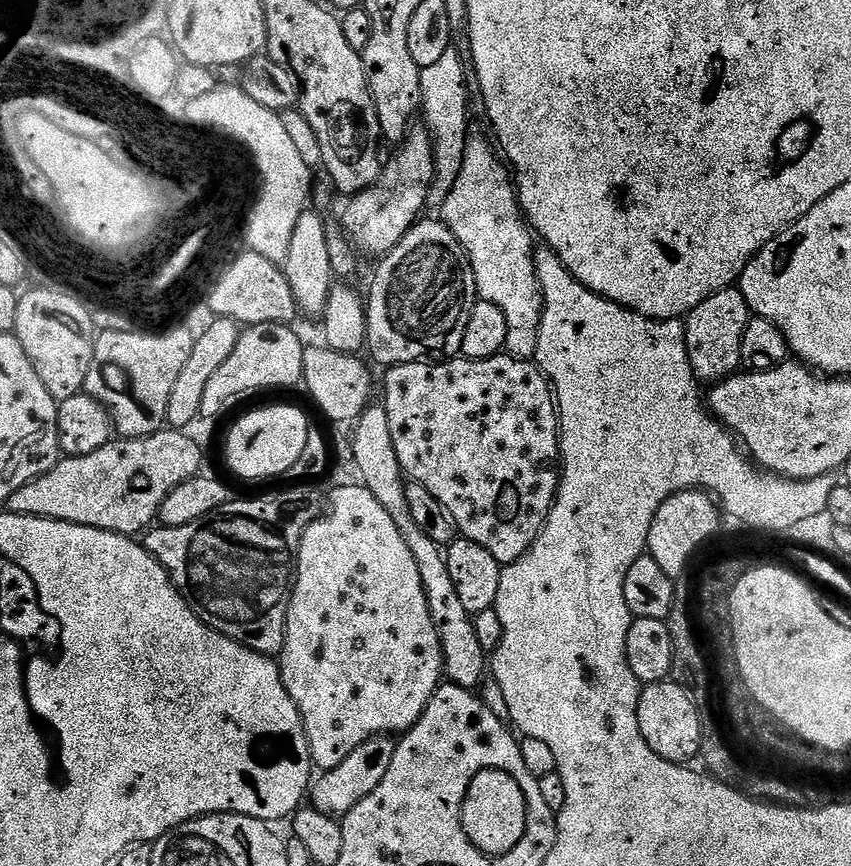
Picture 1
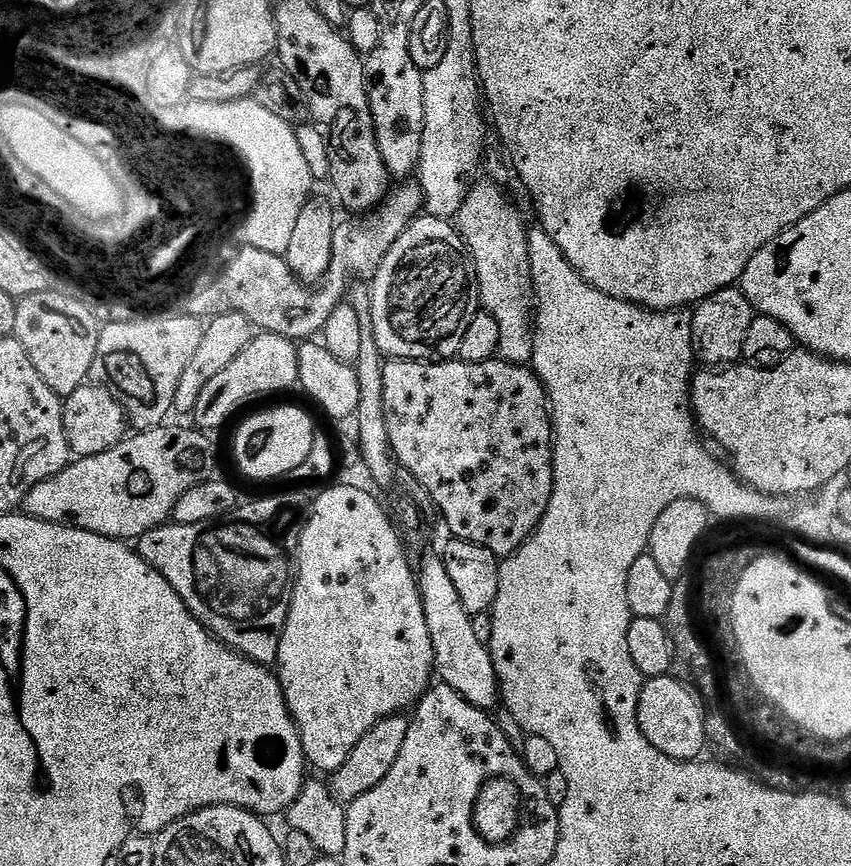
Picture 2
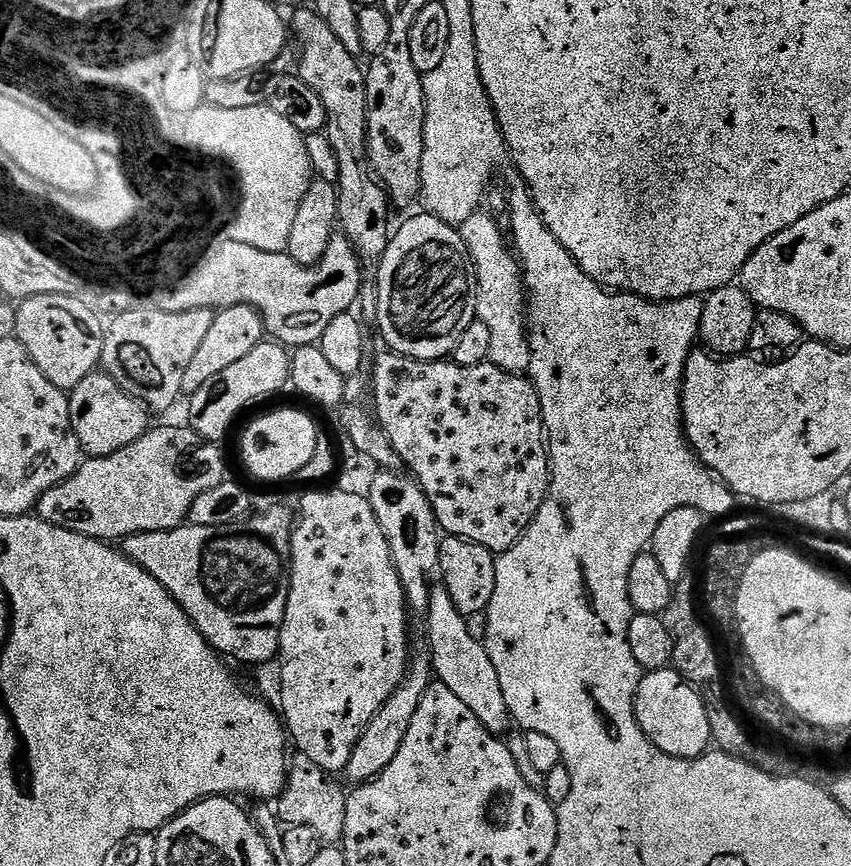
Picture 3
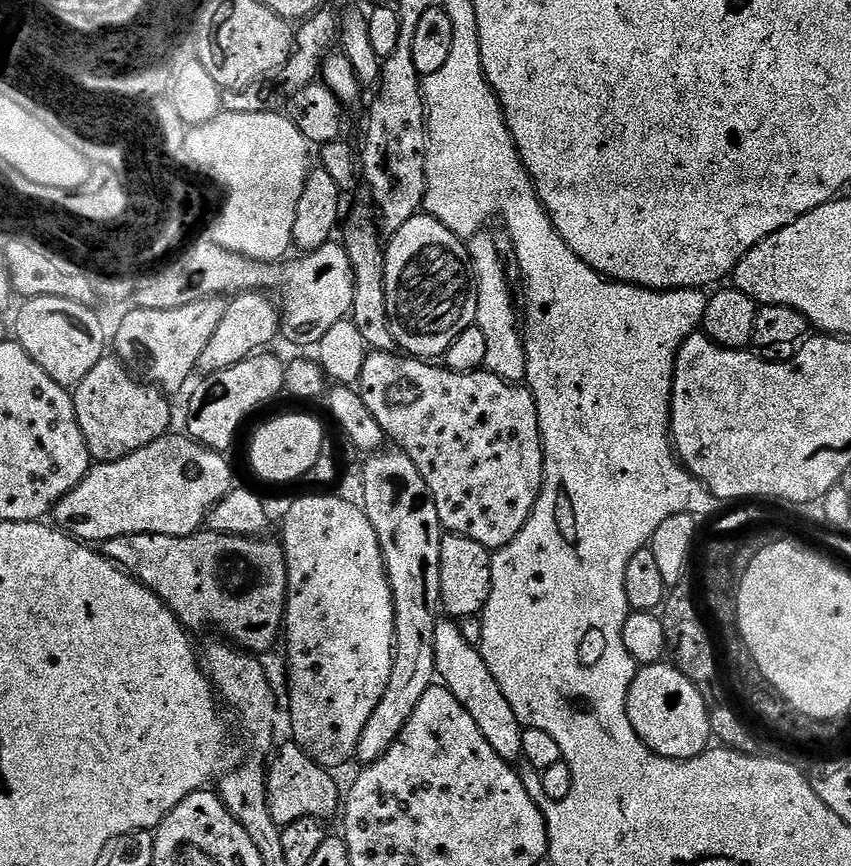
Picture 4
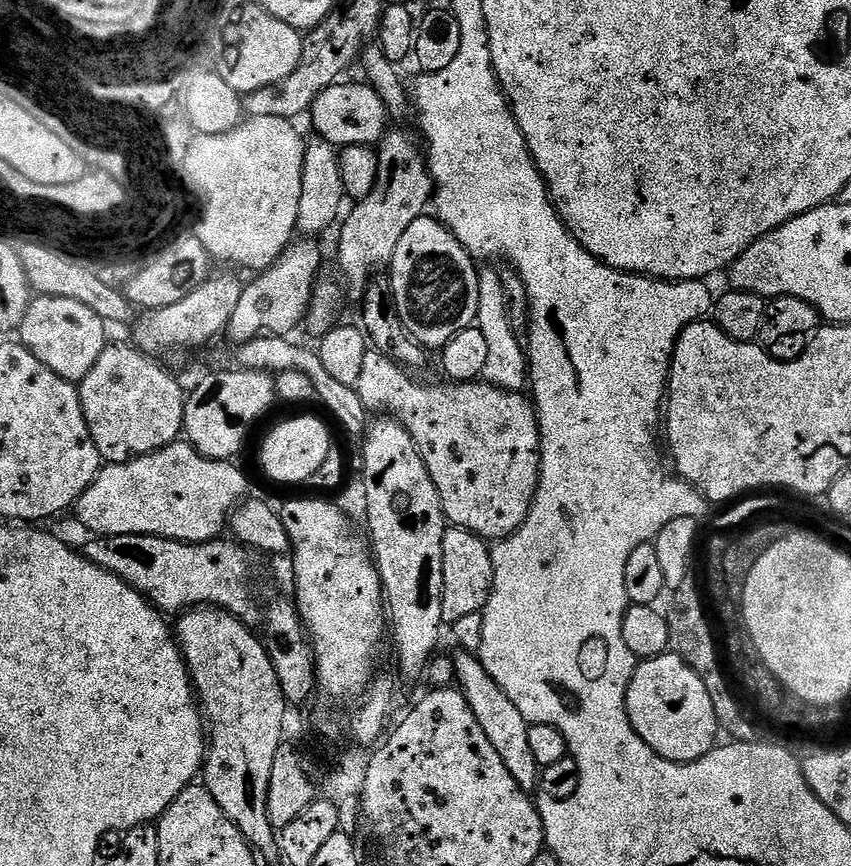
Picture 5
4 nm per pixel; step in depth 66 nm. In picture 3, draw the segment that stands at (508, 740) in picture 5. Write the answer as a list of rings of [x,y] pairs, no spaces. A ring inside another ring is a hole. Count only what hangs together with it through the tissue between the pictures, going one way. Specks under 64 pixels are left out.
[[[442,584],[435,585],[432,589],[424,623],[428,634],[429,659],[439,683],[448,686],[491,733],[503,735],[509,729],[512,719],[494,664],[484,644],[470,636],[467,617],[454,605],[454,600]]]

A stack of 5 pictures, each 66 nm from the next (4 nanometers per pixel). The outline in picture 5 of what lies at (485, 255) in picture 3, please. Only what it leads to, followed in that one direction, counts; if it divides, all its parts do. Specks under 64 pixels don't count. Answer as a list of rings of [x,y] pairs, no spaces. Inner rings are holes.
[[[481,267],[478,278],[478,314],[475,327],[482,330],[486,337],[486,347],[490,354],[486,357],[486,370],[483,379],[496,388],[505,388],[508,392],[525,391],[530,380],[530,369],[525,345],[516,337],[512,324],[508,321],[508,300],[504,297],[504,284],[492,268]]]

